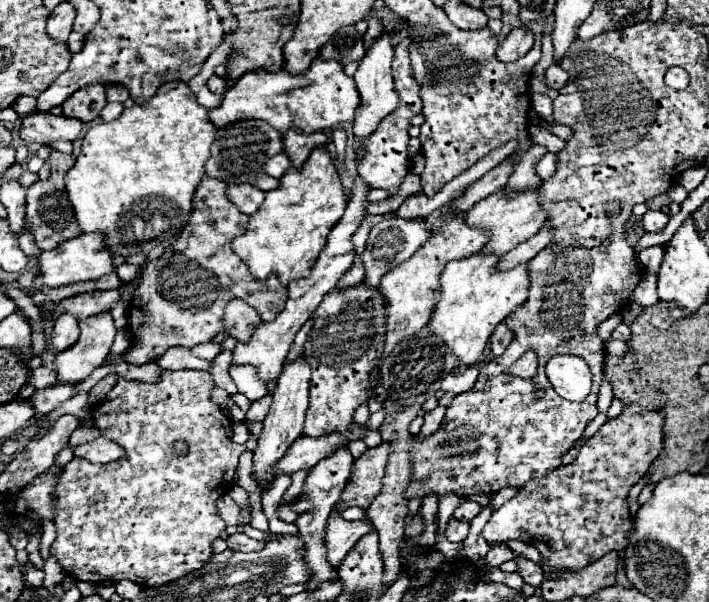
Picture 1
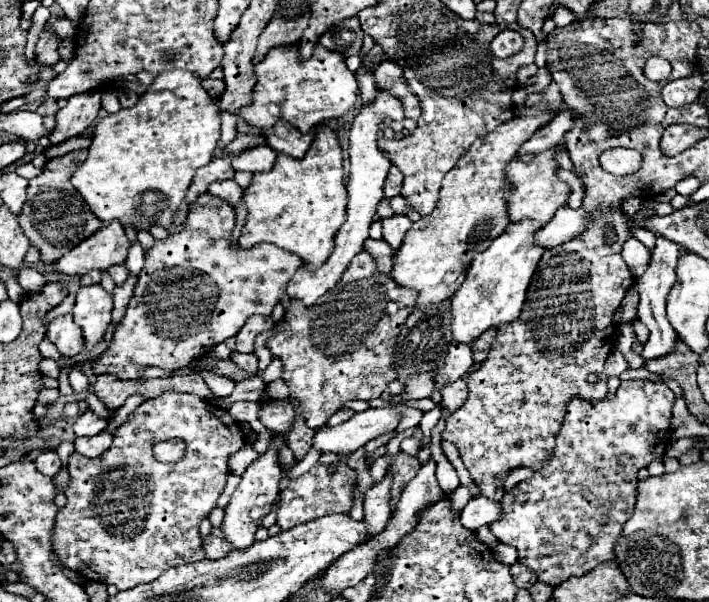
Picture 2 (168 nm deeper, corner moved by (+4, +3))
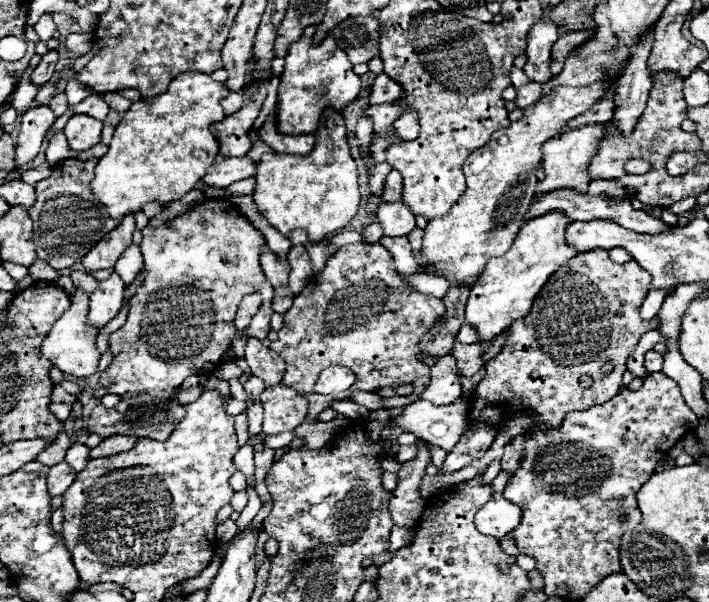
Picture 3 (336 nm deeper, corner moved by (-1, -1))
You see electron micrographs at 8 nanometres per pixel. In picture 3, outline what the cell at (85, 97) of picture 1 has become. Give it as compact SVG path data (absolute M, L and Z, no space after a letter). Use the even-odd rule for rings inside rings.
M75 114L65 126L69 148L73 152L83 152L93 148L101 140L101 128L103 128L101 120L95 120L85 114Z

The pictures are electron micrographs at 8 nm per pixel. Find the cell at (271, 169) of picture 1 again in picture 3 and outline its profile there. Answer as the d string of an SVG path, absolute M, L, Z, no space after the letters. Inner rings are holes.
M243 156L243 158L229 158L229 160L221 158L207 170L207 174L203 176L203 182L207 186L227 188L229 184L233 184L237 180L255 176L255 170L257 170L257 164L253 164L247 156Z

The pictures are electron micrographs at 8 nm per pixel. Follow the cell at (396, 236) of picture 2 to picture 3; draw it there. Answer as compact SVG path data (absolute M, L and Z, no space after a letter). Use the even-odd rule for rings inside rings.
M399 236L399 238L381 238L381 244L393 254L395 260L395 268L401 276L413 276L413 274L421 274L419 272L419 264L415 262L413 254L411 254L411 246L407 236Z

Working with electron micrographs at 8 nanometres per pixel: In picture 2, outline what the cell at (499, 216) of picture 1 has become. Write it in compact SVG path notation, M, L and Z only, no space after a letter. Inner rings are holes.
M546 150L542 154L536 154L532 162L524 164L522 160L512 160L506 166L506 176L508 176L508 190L506 190L506 212L510 216L510 222L520 222L520 220L536 220L540 224L546 224L554 212L566 204L570 196L570 186L562 180L556 178L556 168L558 164L554 162L554 150Z

